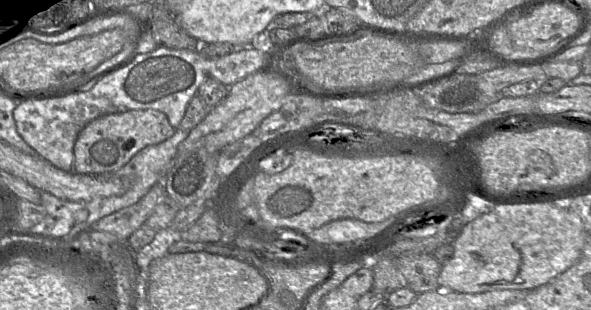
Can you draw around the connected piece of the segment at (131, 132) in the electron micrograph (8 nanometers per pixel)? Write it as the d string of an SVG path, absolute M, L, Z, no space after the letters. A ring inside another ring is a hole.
M129 110L98 117L89 122L78 134L73 148L74 161L71 171L67 172L115 173L140 150L169 139L175 130L166 115L157 110Z

